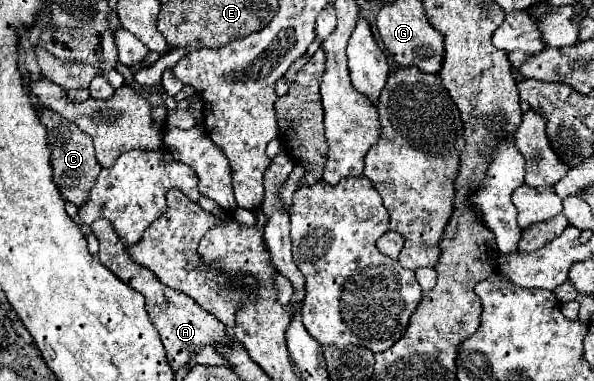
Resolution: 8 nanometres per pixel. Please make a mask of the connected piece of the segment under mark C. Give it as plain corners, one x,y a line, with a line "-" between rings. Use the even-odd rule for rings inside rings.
43,109
41,111
41,121
47,127
49,145
51,145
51,151
53,151
53,155
51,155
53,179
55,179
63,199
75,203
77,207
81,207
87,201
89,191
93,189
93,185
97,181
97,175
101,171
101,165
95,159
93,141
77,125
73,125
71,121
65,121
59,113
55,113
51,109

